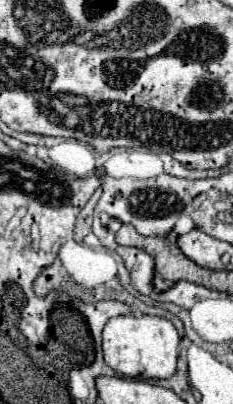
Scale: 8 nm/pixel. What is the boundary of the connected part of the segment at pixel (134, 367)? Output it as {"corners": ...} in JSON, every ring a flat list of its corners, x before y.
{"corners":[[116,316,110,318,102,332,102,350,104,360,110,368,114,368,122,376,130,378,170,378,176,372,176,360,178,360,178,342,180,336,174,328,174,324,160,316]]}

